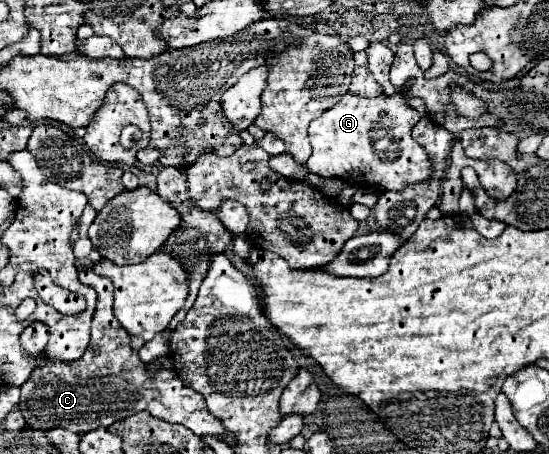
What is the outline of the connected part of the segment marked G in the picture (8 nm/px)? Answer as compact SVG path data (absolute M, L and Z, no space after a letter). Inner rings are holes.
M348 92L338 104L310 122L308 136L312 142L312 156L306 168L324 178L342 178L354 188L370 188L374 192L402 192L418 182L428 182L434 172L432 162L426 150L410 134L418 120L418 110L408 106L402 92L376 98L362 98ZM374 126L386 126L386 130L390 130L390 138L398 142L398 158L378 158L378 154L374 154L374 146L370 146L370 130L374 130Z

